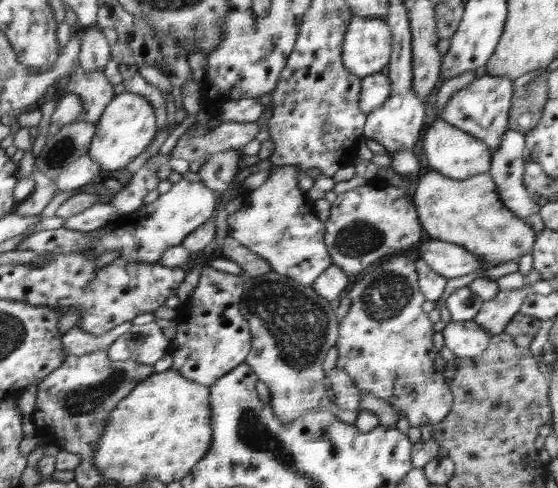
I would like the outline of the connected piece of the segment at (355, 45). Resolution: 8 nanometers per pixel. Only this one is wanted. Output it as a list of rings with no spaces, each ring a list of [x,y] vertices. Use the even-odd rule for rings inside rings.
[[[352,16],[353,28],[344,36],[345,68],[362,79],[381,72],[391,60],[391,31],[379,16]]]

